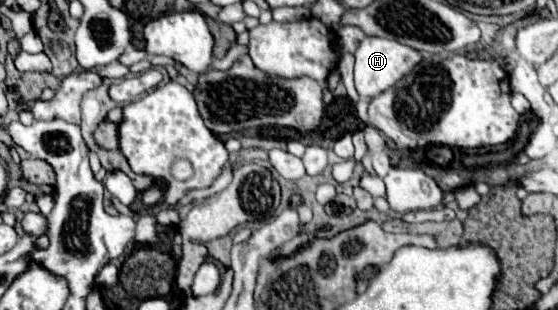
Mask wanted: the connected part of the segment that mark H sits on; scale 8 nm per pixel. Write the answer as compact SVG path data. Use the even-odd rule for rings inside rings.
M367 36L355 52L355 88L357 88L359 96L373 98L377 94L381 94L383 90L391 88L395 82L399 82L399 78L409 74L413 70L413 66L419 62L421 62L419 52L405 44L401 44L397 40L379 38L379 36Z

